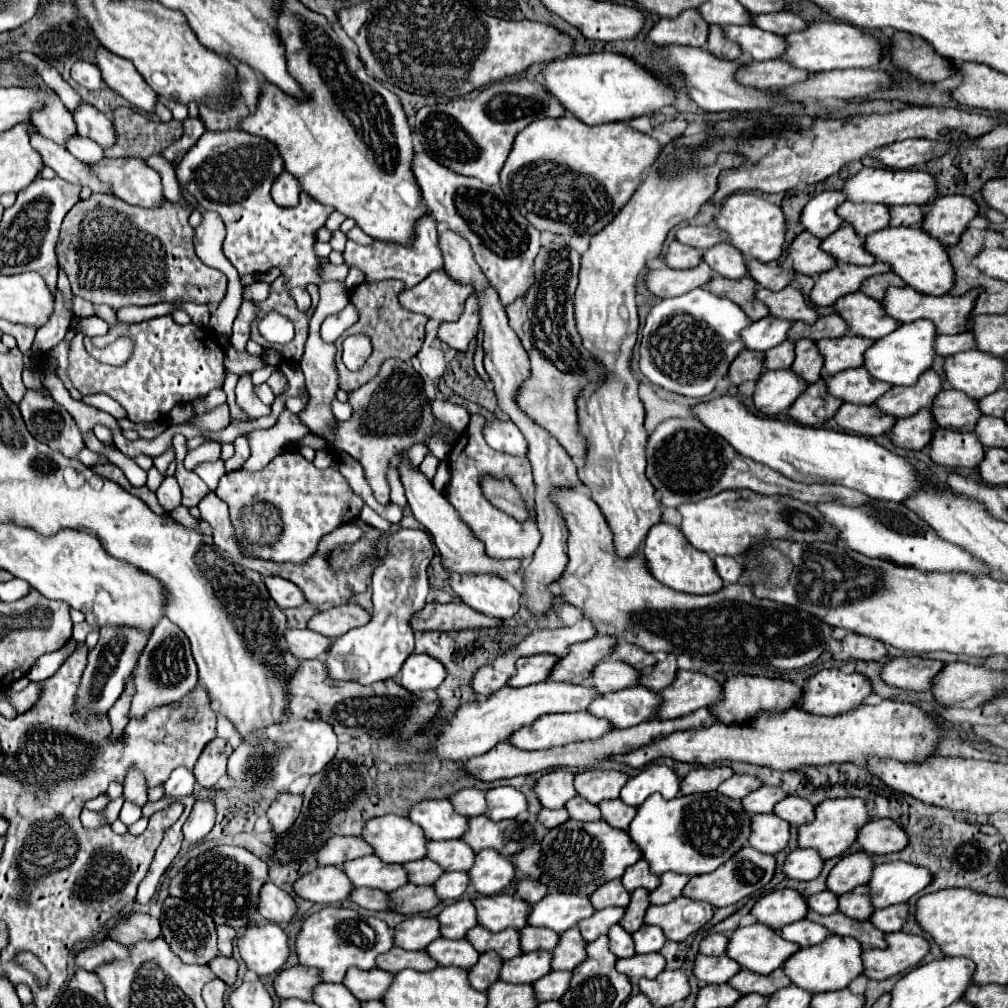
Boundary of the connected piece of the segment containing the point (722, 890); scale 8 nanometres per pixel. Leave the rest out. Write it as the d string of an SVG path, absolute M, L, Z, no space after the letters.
M743 846L737 854L733 854L729 862L725 862L725 866L719 866L717 870L713 870L713 874L691 876L689 882L685 884L683 896L691 900L709 902L711 906L717 906L717 908L729 906L763 888L773 878L773 872L775 872L775 856L765 856L763 852L753 850L751 846Z

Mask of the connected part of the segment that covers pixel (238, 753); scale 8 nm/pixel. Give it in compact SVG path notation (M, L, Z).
M289 718L283 724L273 724L265 728L263 736L275 742L265 742L259 746L241 744L229 758L227 778L233 780L241 790L253 792L255 786L263 782L263 786L267 786L273 792L302 794L313 774L323 770L337 752L337 736L327 722L317 722L317 720L309 722L305 718Z

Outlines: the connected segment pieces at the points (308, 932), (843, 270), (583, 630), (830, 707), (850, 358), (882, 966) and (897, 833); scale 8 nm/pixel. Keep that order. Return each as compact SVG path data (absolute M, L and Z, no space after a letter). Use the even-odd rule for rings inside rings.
M325 906L311 914L295 938L295 952L299 964L319 970L323 982L341 982L351 966L371 970L375 958L393 946L393 930L379 918L363 916L353 908Z
M875 262L871 266L853 266L853 264L837 264L829 272L821 272L809 298L815 302L815 306L831 306L837 298L857 292L861 282L869 276L889 272L889 266L883 262Z
M589 618L579 620L573 626L557 628L557 630L535 630L531 636L521 640L521 644L513 650L509 650L509 656L531 656L531 654L555 654L563 658L569 654L569 646L577 642L591 640L595 636L595 626L589 622Z
M821 670L813 678L807 680L805 696L803 696L803 702L799 706L803 710L807 710L807 712L813 712L813 714L837 716L837 714L843 714L843 712L849 712L849 710L855 710L857 706L861 706L863 700L871 692L873 692L871 682L863 674L859 674L859 672L845 674L841 670Z
M841 336L833 340L819 340L815 344L823 356L823 374L833 376L841 370L861 366L863 354L873 342L859 336Z
M905 932L885 934L887 948L871 948L863 950L863 976L873 980L887 980L895 974L905 972L911 966L917 966L921 958L929 952L929 944L925 938Z
M871 820L859 830L857 842L863 848L863 852L883 856L903 850L909 844L909 838L891 820Z

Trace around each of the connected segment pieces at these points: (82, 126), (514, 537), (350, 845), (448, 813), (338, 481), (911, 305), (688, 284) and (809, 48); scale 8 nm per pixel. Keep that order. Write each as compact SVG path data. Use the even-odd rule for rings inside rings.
M81 104L77 112L73 112L75 124L77 124L77 132L85 138L95 140L99 146L109 148L117 142L117 134L115 134L115 126L113 122L99 112L95 106L91 104Z
M479 414L471 416L471 422L467 426L467 430L457 438L457 442L453 444L451 452L447 454L447 466L451 470L451 480L443 492L443 496L455 506L455 510L459 512L459 516L469 524L469 528L475 532L477 538L481 538L481 542L487 548L487 554L491 558L531 558L533 552L539 546L541 540L541 532L537 528L537 522L533 518L535 512L535 502L533 502L533 494L535 494L535 484L533 484L533 474L531 474L531 466L527 458L513 458L507 454L501 454L497 450L491 450L483 438L483 428L485 428L485 418ZM489 474L495 478L515 478L515 488L519 490L527 510L529 510L529 518L525 522L517 522L515 518L511 518L509 514L501 512L499 508L495 508L483 494L481 490L481 478Z
M337 836L337 838L329 838L329 842L321 846L321 852L317 852L317 862L319 866L327 866L327 864L341 866L345 860L361 858L367 854L373 854L373 848L361 838Z
M449 800L419 802L409 810L409 820L423 828L427 840L453 840L467 830L467 818L457 814Z
M283 452L257 472L243 468L227 472L219 480L215 494L225 500L229 508L241 508L245 502L253 502L253 498L257 498L257 494L253 494L253 482L261 482L261 486L265 486L265 498L261 498L261 502L273 502L273 506L281 510L281 538L277 538L273 546L245 546L245 554L273 562L303 564L309 556L315 554L319 540L327 532L333 532L341 524L355 520L365 504L359 496L353 494L347 480L341 478L339 470L319 470L299 452Z
M903 286L903 288L889 288L885 290L885 298L881 300L885 312L897 320L897 322L913 322L913 320L919 320L919 318L925 318L925 320L931 320L935 322L937 326L937 334L959 334L959 332L967 332L971 326L969 326L969 316L971 316L971 310L973 310L973 302L975 298L979 296L981 290L969 290L969 294L961 294L961 296L925 296L925 294L919 294L915 292L913 288L909 286Z
M705 262L687 270L673 270L663 266L659 270L649 270L645 274L645 286L657 298L673 298L687 294L693 288L707 286L705 282L709 282L711 276L713 270Z
M847 22L809 24L807 30L789 34L787 44L789 48L785 58L793 66L803 68L807 72L823 72L823 70L835 70L835 68L871 68L871 66L877 66L883 56L883 46L875 36Z

